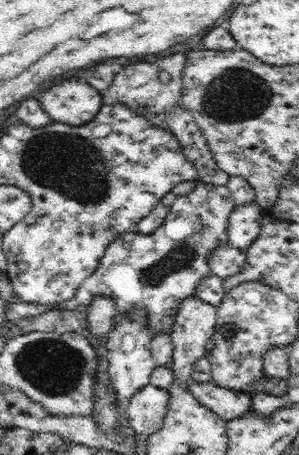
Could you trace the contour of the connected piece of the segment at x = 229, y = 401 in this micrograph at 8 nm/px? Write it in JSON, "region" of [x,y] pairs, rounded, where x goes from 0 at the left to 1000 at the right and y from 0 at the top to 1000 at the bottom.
{"region":[[[639,833],[629,857],[649,866],[659,881],[756,927],[839,901],[843,870],[829,862],[786,862],[756,851],[732,851],[709,833],[686,844],[662,844]]]}

